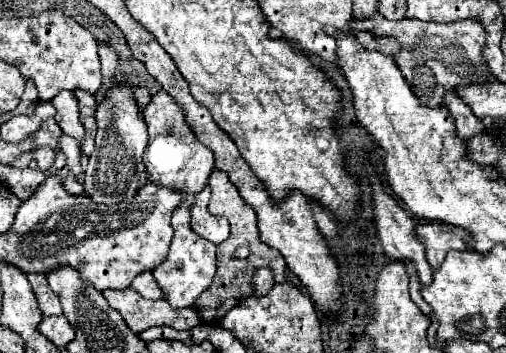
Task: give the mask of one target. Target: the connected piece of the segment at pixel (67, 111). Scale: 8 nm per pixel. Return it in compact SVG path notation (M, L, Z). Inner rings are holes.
M63 90L51 102L57 108L55 120L61 126L61 130L65 134L73 136L77 142L83 142L85 130L83 130L83 124L79 122L79 112L77 112L77 100L75 100L75 96L71 92Z

